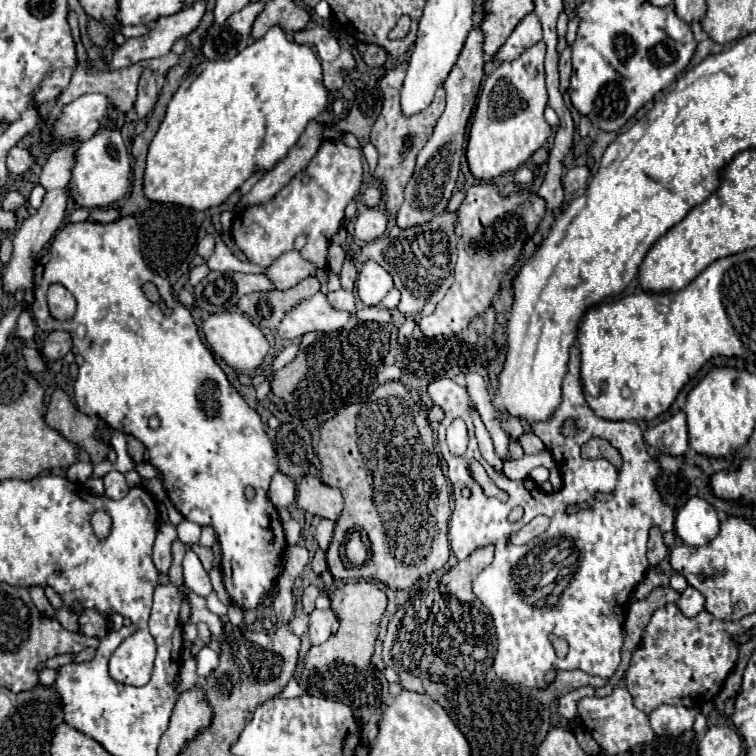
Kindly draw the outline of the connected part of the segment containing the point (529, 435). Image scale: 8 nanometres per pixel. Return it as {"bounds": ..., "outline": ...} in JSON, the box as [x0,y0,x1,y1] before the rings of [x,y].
{"bounds":[517,432,543,454],"outline":[[[525,432],[521,438],[517,438],[517,442],[521,444],[525,454],[537,454],[539,450],[543,450],[543,442],[533,434],[533,432]]]}

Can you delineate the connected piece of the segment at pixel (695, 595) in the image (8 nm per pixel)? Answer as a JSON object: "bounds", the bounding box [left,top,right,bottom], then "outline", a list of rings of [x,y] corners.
{"bounds":[675,586,705,618],"outline":[[[687,586],[687,588],[679,594],[679,600],[677,600],[675,604],[677,604],[677,608],[679,608],[685,616],[693,618],[693,616],[697,616],[697,614],[705,608],[705,598],[703,598],[703,594],[697,592],[693,586]]]}

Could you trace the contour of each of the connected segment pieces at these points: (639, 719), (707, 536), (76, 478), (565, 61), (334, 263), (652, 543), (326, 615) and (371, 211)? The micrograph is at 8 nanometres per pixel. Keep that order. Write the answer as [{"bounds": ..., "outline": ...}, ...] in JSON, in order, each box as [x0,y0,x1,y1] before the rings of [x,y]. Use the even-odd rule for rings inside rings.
[{"bounds":[577,686,655,754],"outline":[[[617,686],[609,696],[597,698],[597,696],[585,696],[577,702],[577,716],[585,720],[585,728],[593,734],[595,742],[609,754],[621,754],[627,752],[631,746],[637,744],[647,744],[649,740],[655,738],[651,726],[649,726],[649,716],[633,706],[633,696],[629,694],[627,688]]]},{"bounds":[675,498,719,546],"outline":[[[693,498],[677,512],[675,534],[687,546],[707,546],[719,534],[719,524],[715,508],[703,498]]]},{"bounds":[67,460,93,484],"outline":[[[79,460],[79,462],[75,462],[75,464],[71,464],[71,466],[67,468],[67,478],[69,478],[71,482],[85,484],[85,480],[87,480],[89,474],[91,474],[91,468],[93,468],[93,464],[91,464],[89,460]]]},{"bounds":[559,46,571,94],"outline":[[[567,46],[559,56],[559,82],[561,82],[561,94],[567,92],[571,78],[571,46]]]},{"bounds":[327,244,345,274],"outline":[[[331,244],[327,260],[329,260],[329,270],[333,270],[333,272],[339,274],[341,272],[341,264],[345,260],[345,250],[339,244]]]},{"bounds":[647,528,667,566],"outline":[[[659,528],[649,530],[649,544],[647,544],[647,558],[651,566],[657,566],[667,556],[667,546],[663,544],[663,532]]]},{"bounds":[308,609,335,645],"outline":[[[315,609],[310,614],[308,637],[311,645],[325,642],[332,632],[335,616],[330,609]]]},{"bounds":[353,208,387,242],"outline":[[[367,208],[365,212],[361,212],[355,218],[353,232],[363,242],[381,238],[385,234],[385,230],[387,230],[387,214],[379,208]]]}]

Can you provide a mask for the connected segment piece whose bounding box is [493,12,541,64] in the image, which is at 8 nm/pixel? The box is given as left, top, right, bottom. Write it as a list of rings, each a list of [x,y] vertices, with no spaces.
[[[531,12],[515,26],[511,36],[505,40],[505,44],[493,56],[493,62],[501,64],[501,62],[515,60],[515,58],[519,58],[519,54],[523,54],[525,48],[531,48],[539,40],[541,40],[541,24],[539,24],[537,16]]]

